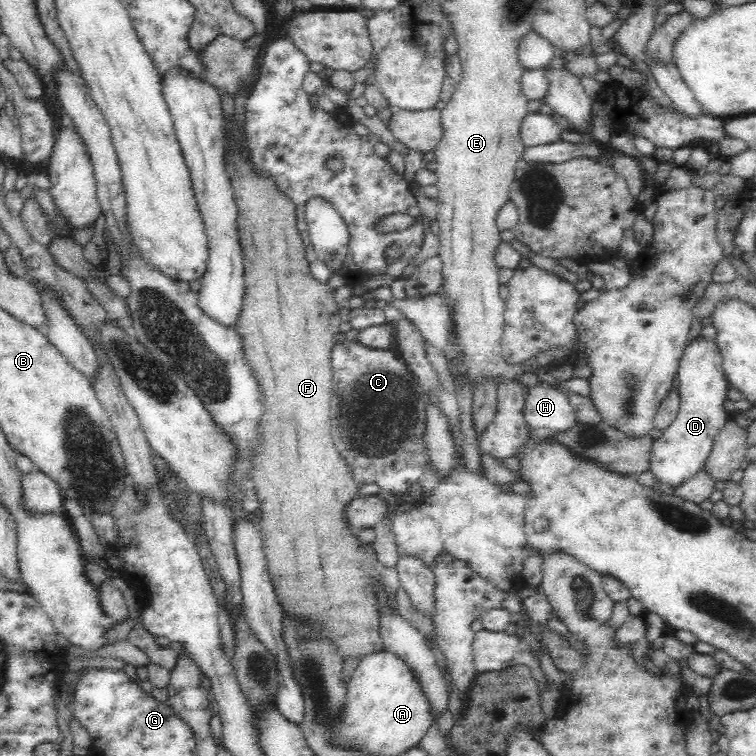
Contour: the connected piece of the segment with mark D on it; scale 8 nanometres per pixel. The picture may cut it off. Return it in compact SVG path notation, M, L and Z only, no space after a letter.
M697 337L685 348L680 357L678 373L679 407L674 420L663 428L663 433L654 442L652 448L652 472L658 480L672 486L682 484L701 471L714 440L724 430L734 414L726 410L728 389L730 387L723 369L723 362L715 342Z

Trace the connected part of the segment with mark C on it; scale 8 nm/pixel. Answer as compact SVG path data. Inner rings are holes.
M344 339L334 346L331 357L333 392L330 416L337 450L362 484L376 482L383 489L403 495L409 484L422 479L427 468L421 435L425 421L423 385L392 349L375 349L364 346L358 340Z

